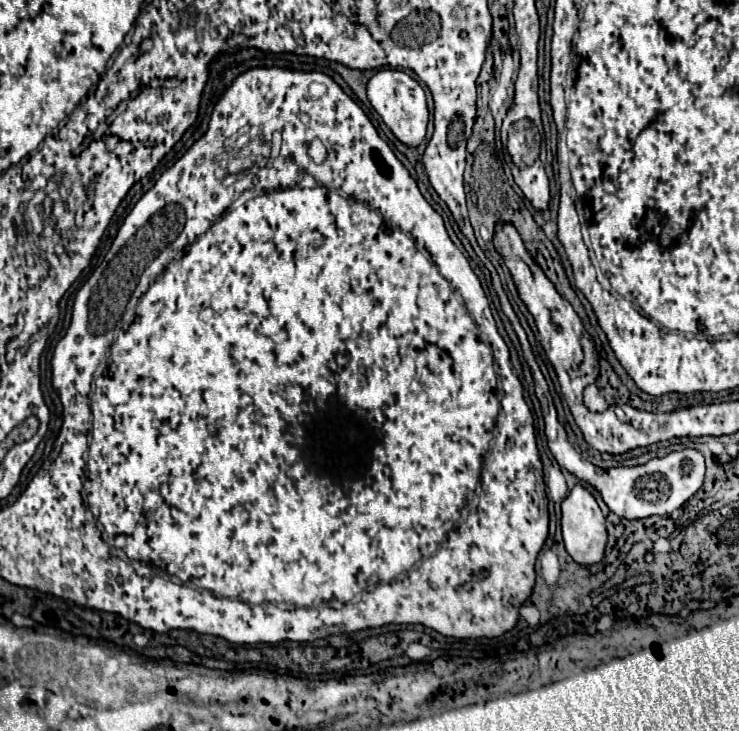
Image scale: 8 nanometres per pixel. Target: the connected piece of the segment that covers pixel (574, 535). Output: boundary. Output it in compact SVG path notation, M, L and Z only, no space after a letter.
M576 485L568 497L562 501L562 537L566 551L570 557L580 565L592 565L598 563L604 557L608 531L606 531L606 519L602 515L602 509L598 507L594 495L584 489L582 485Z

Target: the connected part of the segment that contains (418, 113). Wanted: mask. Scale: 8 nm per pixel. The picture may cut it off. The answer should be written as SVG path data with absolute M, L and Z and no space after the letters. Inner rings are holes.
M382 69L374 73L374 77L368 81L368 101L376 109L376 113L382 117L382 121L388 125L388 129L408 147L418 147L426 137L428 127L428 105L426 105L426 93L420 87L418 81L414 81L410 75L398 69Z

